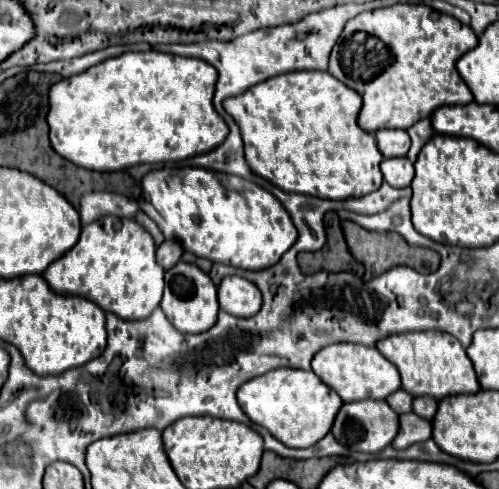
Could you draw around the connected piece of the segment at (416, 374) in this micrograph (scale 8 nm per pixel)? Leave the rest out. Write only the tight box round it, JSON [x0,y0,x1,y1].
[376,330,480,400]

